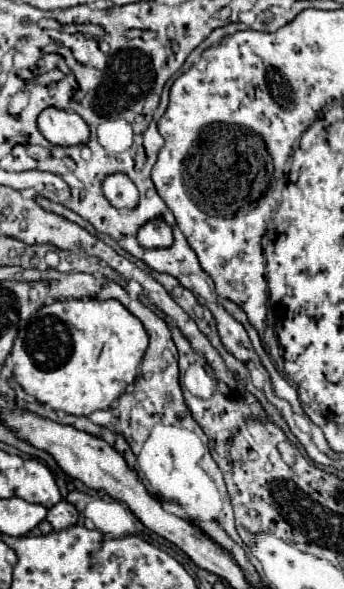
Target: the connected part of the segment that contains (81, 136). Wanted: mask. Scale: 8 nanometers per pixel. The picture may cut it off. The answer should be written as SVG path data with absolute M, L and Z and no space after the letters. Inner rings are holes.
M48 107L38 115L38 129L52 145L60 147L86 145L90 139L90 129L78 113L56 107Z

